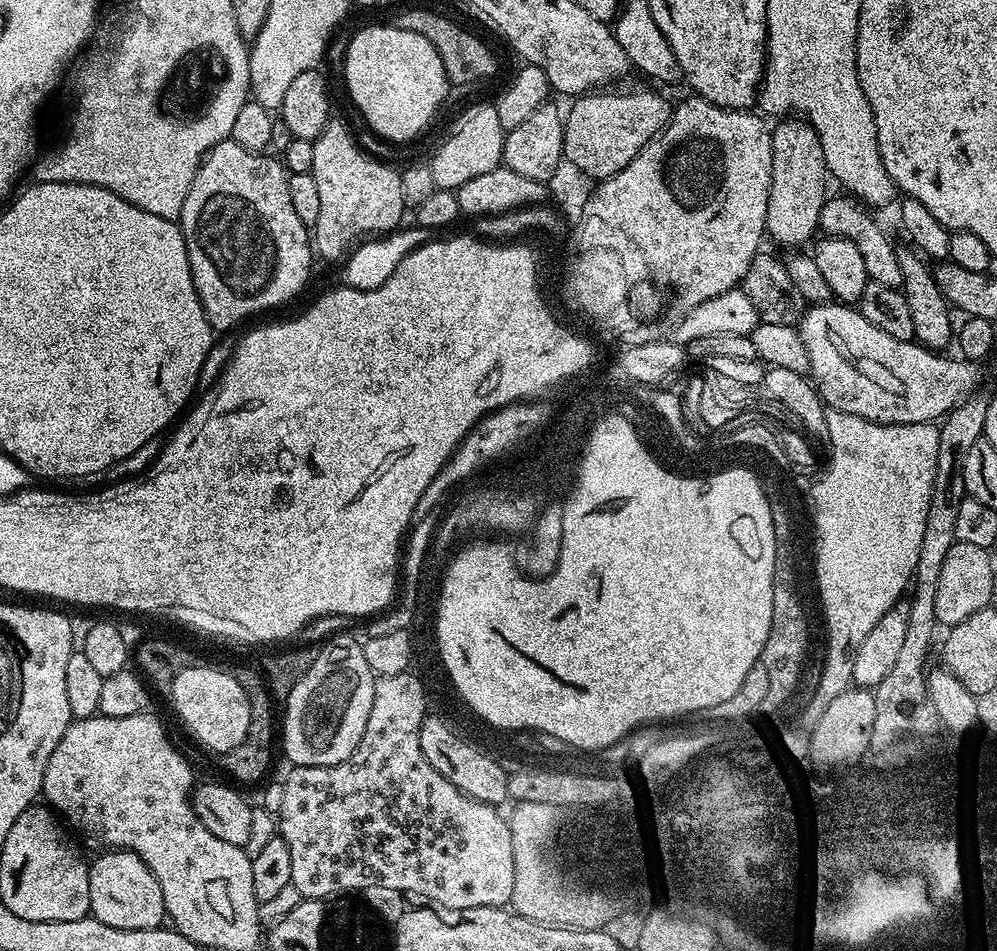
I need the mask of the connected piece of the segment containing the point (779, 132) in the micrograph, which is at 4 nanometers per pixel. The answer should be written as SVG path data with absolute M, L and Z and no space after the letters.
M784 118L777 124L780 125L772 128L772 177L766 232L778 243L792 248L788 250L796 250L799 244L806 243L808 239L811 241L817 235L820 227L818 214L822 214L829 191L830 173L822 154L822 142L807 120Z

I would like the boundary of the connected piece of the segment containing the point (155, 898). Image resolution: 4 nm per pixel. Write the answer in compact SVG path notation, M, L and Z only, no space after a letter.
M104 850L96 861L88 864L88 877L90 878L90 915L98 922L106 922L106 926L114 926L118 930L150 930L159 928L165 923L164 899L162 890L150 874L150 870L138 858L138 854L127 850Z

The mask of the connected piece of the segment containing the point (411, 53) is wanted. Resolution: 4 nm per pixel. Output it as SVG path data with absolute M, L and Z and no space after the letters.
M395 26L389 28L364 28L348 44L348 53L344 56L344 80L348 83L348 92L356 103L364 120L380 136L388 140L412 140L432 119L450 89L450 81L442 66L442 58L422 34L410 34Z

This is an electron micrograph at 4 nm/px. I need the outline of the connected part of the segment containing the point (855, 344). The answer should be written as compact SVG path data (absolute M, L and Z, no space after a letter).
M843 302L811 305L799 320L798 327L802 342L806 342L806 354L810 354L808 372L816 385L816 391L820 393L820 399L824 401L829 409L845 412L846 414L854 414L858 418L866 418L875 424L931 424L947 416L948 413L951 412L952 409L958 407L963 400L968 400L971 396L977 395L979 388L976 387L980 384L981 367L977 361L965 360L963 358L947 360L944 354L916 340L890 338L890 334L886 334L886 330L878 330L878 326L874 326L874 322L867 320L855 307L849 306Z

